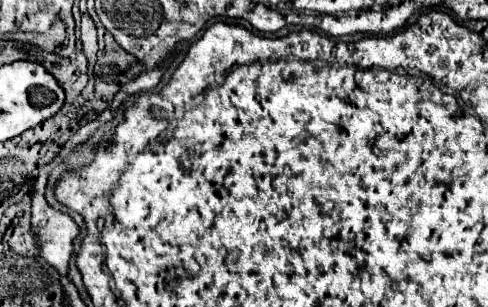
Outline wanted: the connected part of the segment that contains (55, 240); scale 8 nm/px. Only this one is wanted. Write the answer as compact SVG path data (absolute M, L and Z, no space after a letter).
M48 173L38 175L36 187L34 187L34 193L32 193L32 231L38 235L38 241L40 241L40 245L42 245L42 257L44 257L48 263L52 263L52 265L58 269L58 273L62 275L62 279L64 279L64 281L62 281L64 289L74 291L76 285L68 279L68 259L72 257L74 239L78 237L80 227L72 221L70 215L60 213L60 211L56 211L56 209L52 209L52 207L48 205L46 197L44 197L44 193L46 193L46 181L48 181Z

